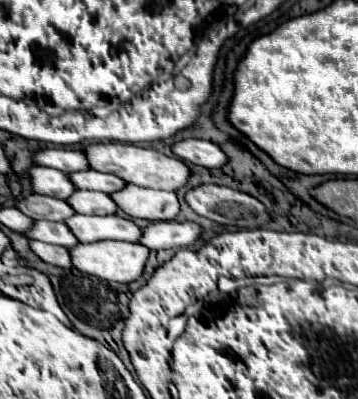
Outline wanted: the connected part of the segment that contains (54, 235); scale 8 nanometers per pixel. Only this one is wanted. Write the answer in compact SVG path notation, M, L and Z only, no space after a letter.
M37 220L35 226L27 232L29 242L31 240L41 240L41 242L49 242L49 244L59 244L65 248L73 248L79 244L79 240L75 238L75 234L71 232L69 226L65 226L65 222L47 222L47 220Z

